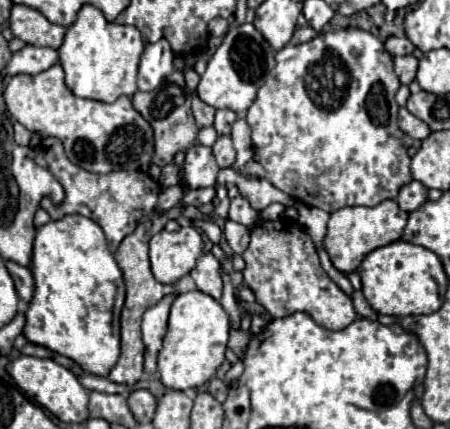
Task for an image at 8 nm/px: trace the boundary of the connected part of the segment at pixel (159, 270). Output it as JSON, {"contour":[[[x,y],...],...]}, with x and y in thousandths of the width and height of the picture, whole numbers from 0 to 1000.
{"contour":[[[407,529],[393,543],[362,534],[331,562],[336,627],[344,650],[362,664],[384,664],[420,641],[447,590],[451,562],[433,529]]]}

